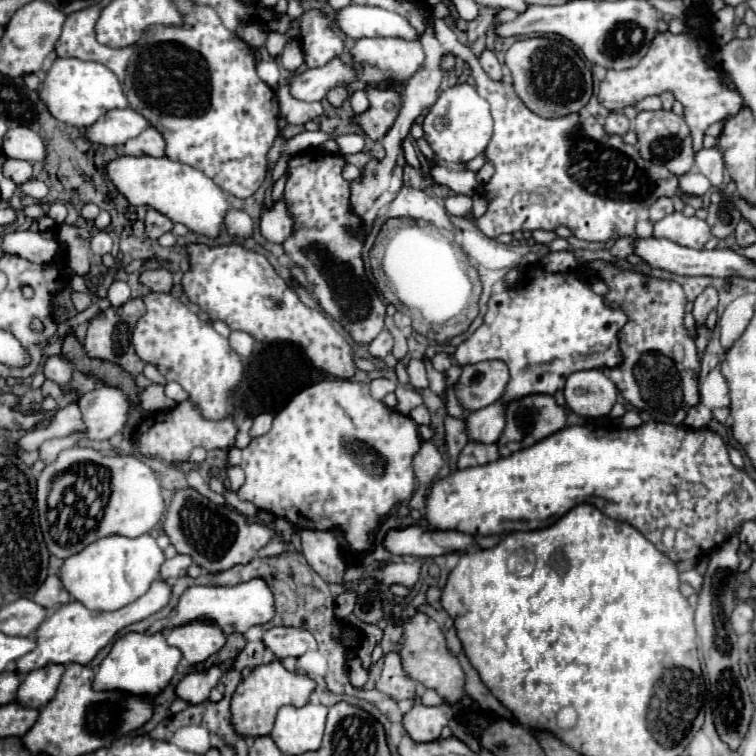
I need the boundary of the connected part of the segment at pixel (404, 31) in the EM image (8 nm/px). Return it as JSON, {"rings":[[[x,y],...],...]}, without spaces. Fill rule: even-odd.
{"rings":[[[346,6],[338,12],[338,26],[344,34],[352,38],[364,36],[392,36],[404,40],[416,40],[416,28],[400,14],[384,10],[384,8],[370,8],[370,6]]]}

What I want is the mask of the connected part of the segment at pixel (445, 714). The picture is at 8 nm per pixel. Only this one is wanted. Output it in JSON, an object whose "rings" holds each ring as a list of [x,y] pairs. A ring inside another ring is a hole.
{"rings":[[[418,702],[404,714],[404,728],[414,738],[414,742],[432,742],[440,738],[442,728],[450,720],[450,706],[426,706]]]}

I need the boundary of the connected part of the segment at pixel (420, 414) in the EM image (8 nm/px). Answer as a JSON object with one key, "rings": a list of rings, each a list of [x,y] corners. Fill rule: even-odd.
{"rings":[[[422,404],[422,406],[416,406],[412,412],[410,412],[410,418],[416,422],[416,424],[430,424],[430,412],[428,408]]]}

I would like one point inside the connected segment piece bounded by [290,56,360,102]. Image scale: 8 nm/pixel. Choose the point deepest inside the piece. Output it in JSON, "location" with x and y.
{"location":[314,84]}

